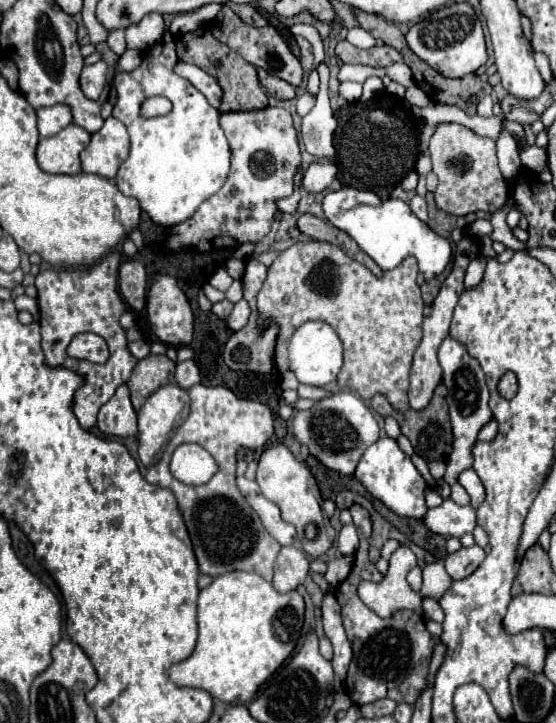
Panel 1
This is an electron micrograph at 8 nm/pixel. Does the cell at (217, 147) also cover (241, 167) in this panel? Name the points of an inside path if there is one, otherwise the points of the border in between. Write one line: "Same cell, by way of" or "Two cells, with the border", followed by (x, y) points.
Two cells, with the border (201, 205), (224, 186), (231, 167), (230, 146), (219, 124), (221, 114)

